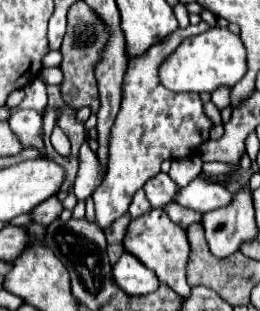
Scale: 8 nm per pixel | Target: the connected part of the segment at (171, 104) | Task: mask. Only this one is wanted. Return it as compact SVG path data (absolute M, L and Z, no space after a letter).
M199 22L197 26L189 24L187 28L179 28L175 32L171 32L171 36L167 36L167 40L161 40L159 44L153 44L143 56L127 56L127 70L123 76L123 100L121 100L121 110L111 126L109 132L109 158L107 158L107 172L105 178L101 182L101 186L93 192L93 200L95 200L95 222L99 224L99 228L109 228L117 218L121 218L123 214L127 214L129 204L133 200L133 194L155 174L159 174L161 170L161 162L171 158L187 158L197 154L197 150L201 148L201 144L205 144L209 140L209 130L213 128L211 118L205 114L203 110L203 102L199 98L197 92L171 92L167 88L161 86L159 76L157 76L157 68L163 62L165 56L169 56L185 38L207 32L209 24L207 22Z

